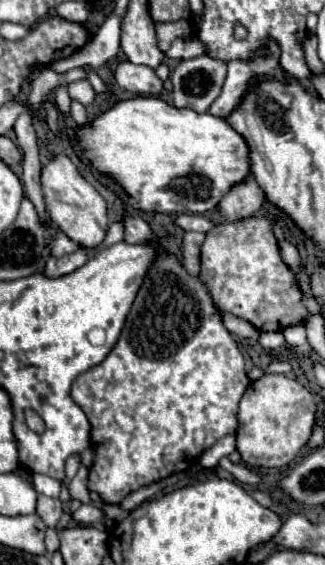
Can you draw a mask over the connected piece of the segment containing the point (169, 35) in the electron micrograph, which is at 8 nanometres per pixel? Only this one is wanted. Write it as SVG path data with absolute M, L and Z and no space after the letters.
M181 19L177 23L157 23L157 39L159 39L159 47L163 51L169 49L169 45L181 37L181 35L189 35L191 33L191 25Z

